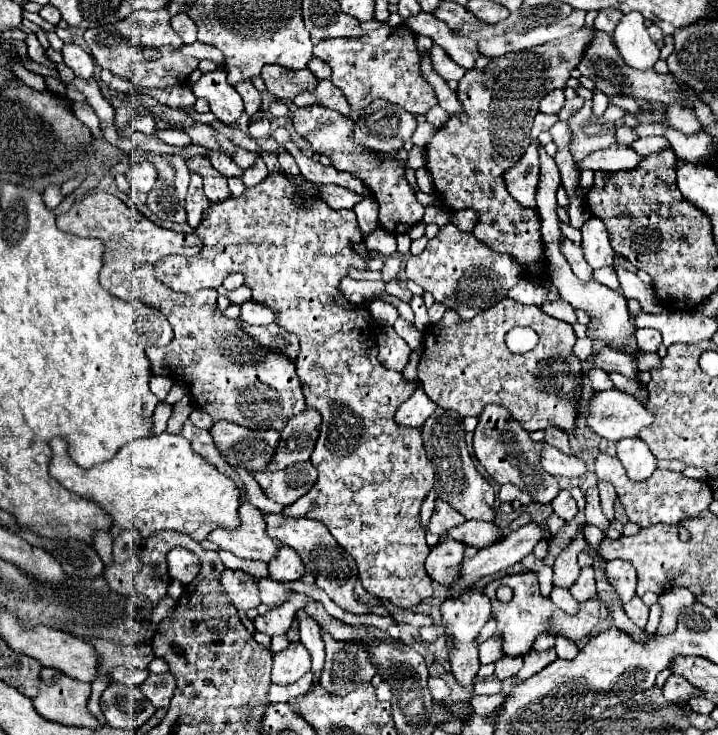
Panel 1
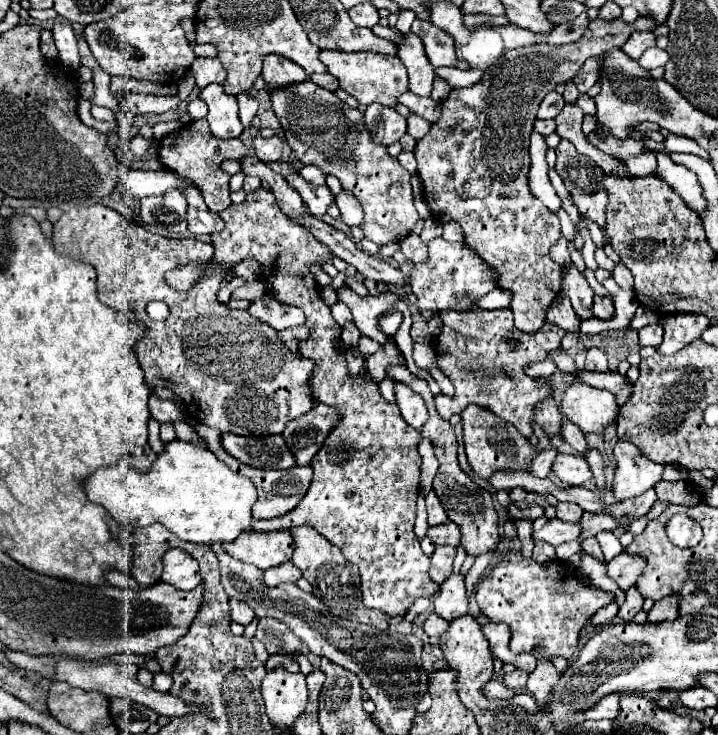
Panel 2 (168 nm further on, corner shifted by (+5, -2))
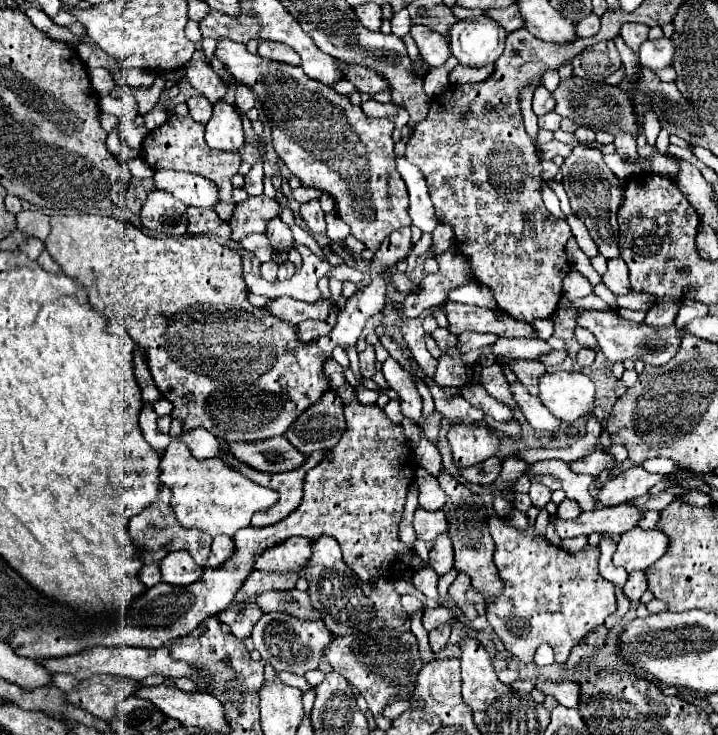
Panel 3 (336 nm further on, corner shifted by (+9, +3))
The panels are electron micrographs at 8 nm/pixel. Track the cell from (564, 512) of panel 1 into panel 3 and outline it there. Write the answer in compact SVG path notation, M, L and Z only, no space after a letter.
M564 500L562 504L558 504L558 518L564 518L564 520L568 520L568 518L576 518L578 514L580 514L582 510L580 510L580 506L578 506L578 502L576 500Z

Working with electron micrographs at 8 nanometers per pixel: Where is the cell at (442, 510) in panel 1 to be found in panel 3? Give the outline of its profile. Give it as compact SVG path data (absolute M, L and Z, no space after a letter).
M418 468L416 482L418 482L418 490L420 490L420 506L428 512L442 510L442 506L446 502L446 494L438 486L438 480L430 472L426 472L424 468Z

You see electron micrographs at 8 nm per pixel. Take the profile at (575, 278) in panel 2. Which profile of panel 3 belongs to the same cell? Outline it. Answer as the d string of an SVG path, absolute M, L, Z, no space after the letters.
M582 310L576 316L576 324L590 330L596 336L604 356L612 362L640 358L648 366L662 366L664 362L668 362L676 354L676 350L680 346L680 338L682 338L682 334L674 326L656 328L656 326L644 326L644 324L636 324L636 322L624 322L612 310L608 310L608 312Z

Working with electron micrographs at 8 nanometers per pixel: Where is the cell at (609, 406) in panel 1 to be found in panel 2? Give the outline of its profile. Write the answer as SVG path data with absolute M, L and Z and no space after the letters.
M572 381L560 401L562 413L584 433L604 433L618 419L618 405L610 391Z

